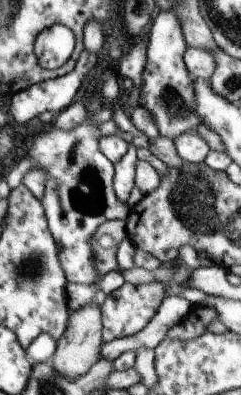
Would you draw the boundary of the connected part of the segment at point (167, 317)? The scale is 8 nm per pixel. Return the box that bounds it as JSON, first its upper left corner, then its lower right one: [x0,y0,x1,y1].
[100,296,191,361]

